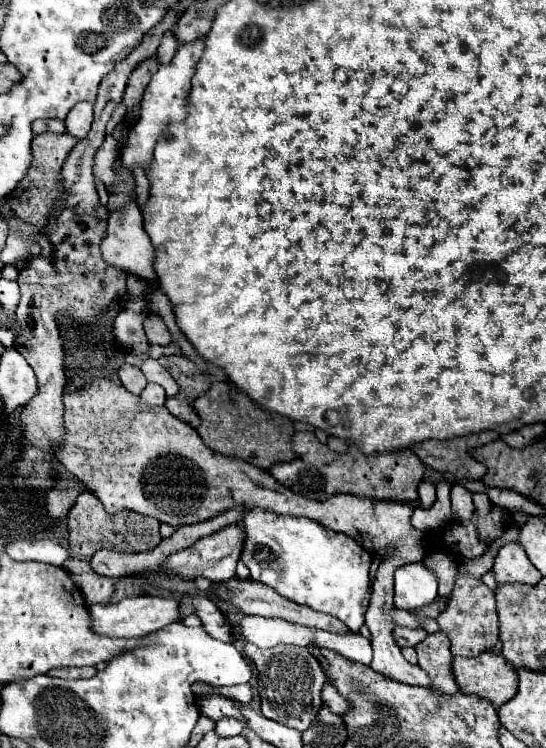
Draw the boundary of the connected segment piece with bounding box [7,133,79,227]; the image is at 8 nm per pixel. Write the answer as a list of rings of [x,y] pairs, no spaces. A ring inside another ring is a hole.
[[[41,133],[33,139],[33,163],[13,193],[7,197],[9,205],[13,207],[15,215],[31,225],[43,227],[49,221],[51,211],[61,201],[63,188],[61,184],[61,167],[69,155],[69,151],[79,143],[77,137],[69,137],[69,133],[55,135],[55,133]]]

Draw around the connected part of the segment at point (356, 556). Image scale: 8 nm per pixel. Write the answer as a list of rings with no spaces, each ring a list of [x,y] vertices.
[[[249,509],[243,519],[243,531],[241,561],[249,567],[253,581],[275,589],[299,605],[341,619],[353,633],[361,629],[369,605],[372,553],[365,553],[345,533],[327,531],[317,521],[277,515],[267,509]]]

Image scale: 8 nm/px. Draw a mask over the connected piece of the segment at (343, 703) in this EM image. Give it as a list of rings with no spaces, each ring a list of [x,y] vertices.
[[[325,683],[321,697],[323,697],[323,701],[329,705],[329,709],[333,709],[333,713],[345,715],[345,713],[351,711],[351,703],[349,703],[345,697],[341,697],[339,691],[337,691],[333,685],[329,685],[329,683]]]

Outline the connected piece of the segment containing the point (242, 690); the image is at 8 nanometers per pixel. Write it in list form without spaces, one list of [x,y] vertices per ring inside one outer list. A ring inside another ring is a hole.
[[[233,685],[233,687],[225,687],[223,691],[229,699],[233,701],[239,701],[241,705],[247,705],[251,701],[251,687],[249,685]]]

